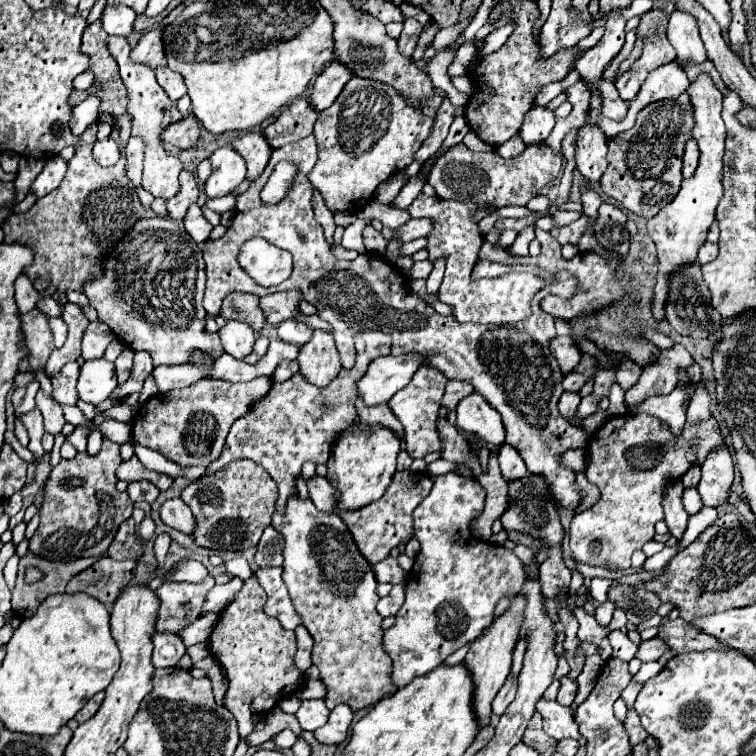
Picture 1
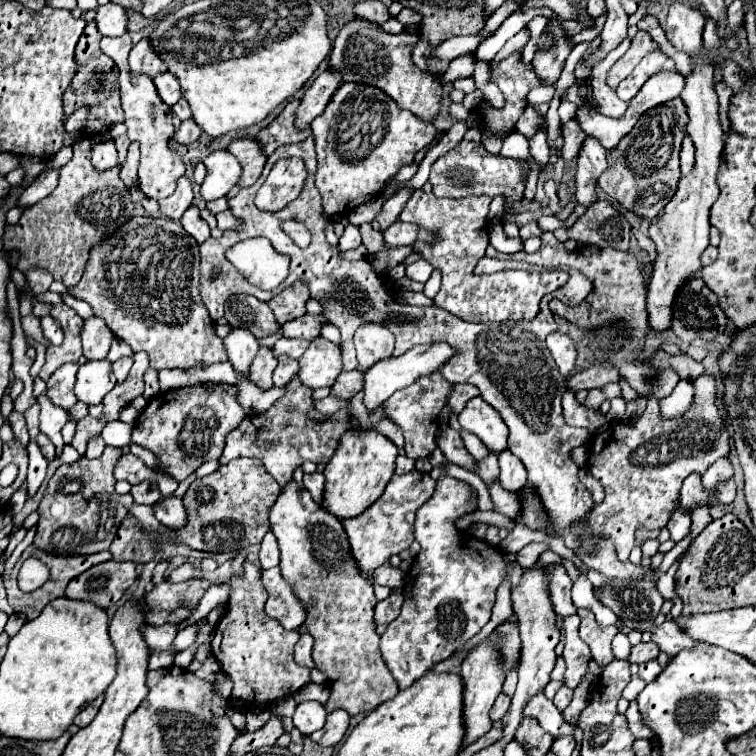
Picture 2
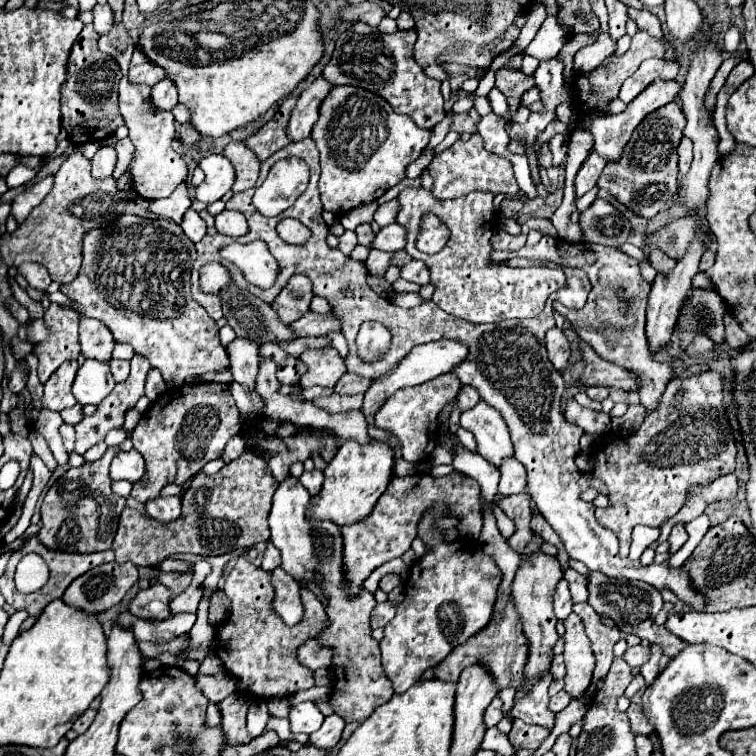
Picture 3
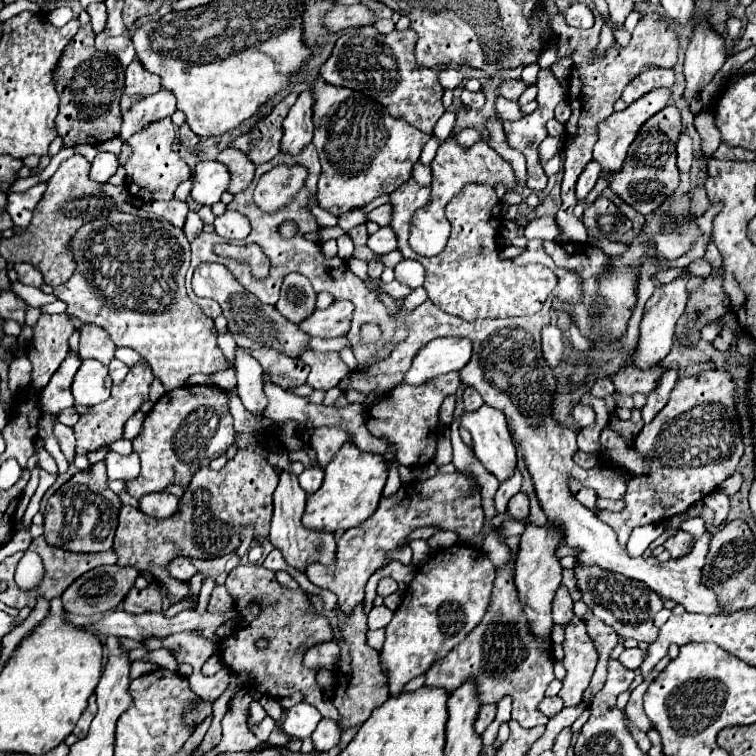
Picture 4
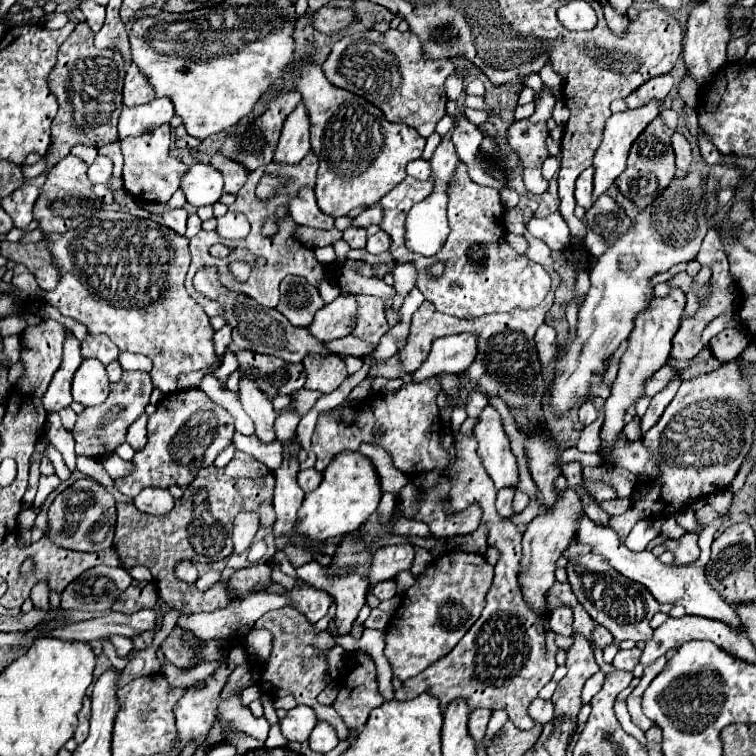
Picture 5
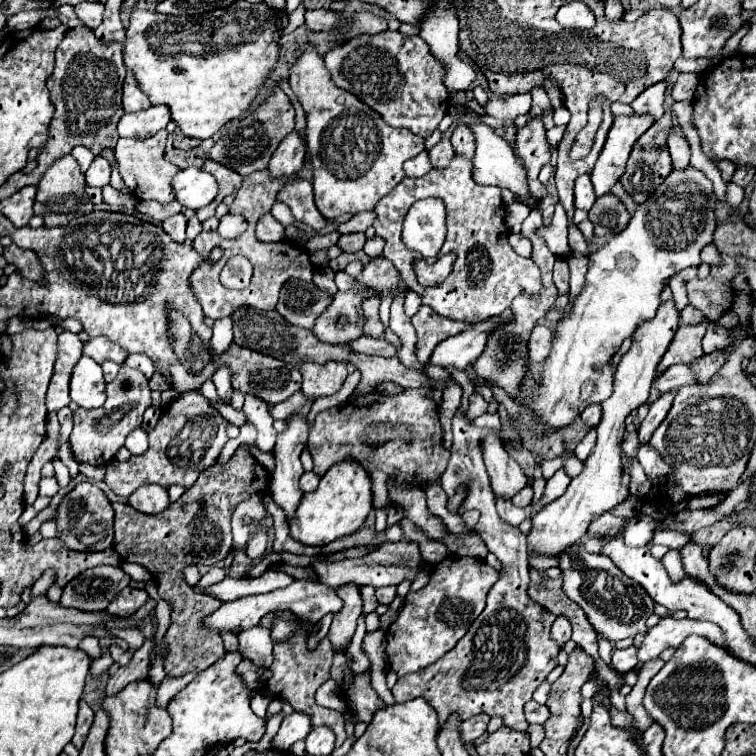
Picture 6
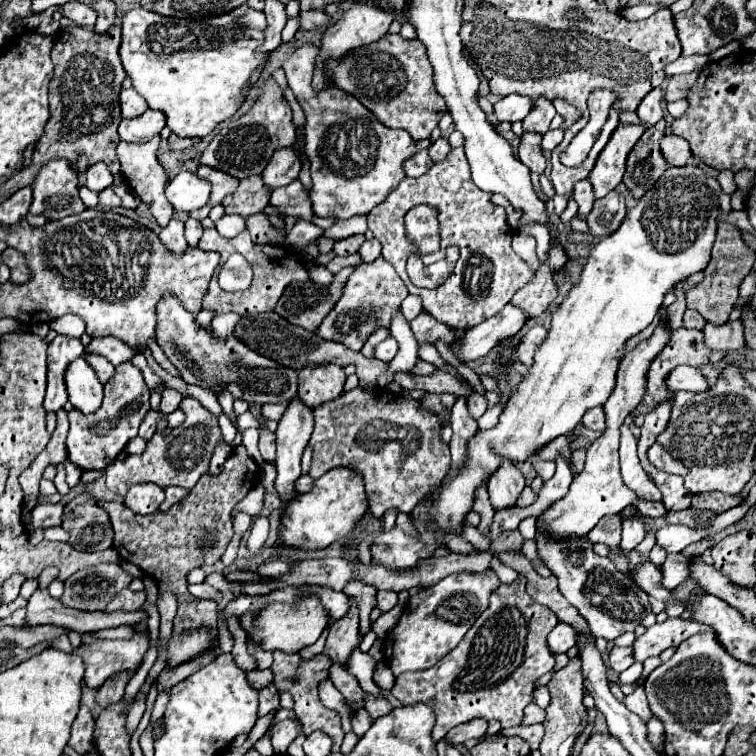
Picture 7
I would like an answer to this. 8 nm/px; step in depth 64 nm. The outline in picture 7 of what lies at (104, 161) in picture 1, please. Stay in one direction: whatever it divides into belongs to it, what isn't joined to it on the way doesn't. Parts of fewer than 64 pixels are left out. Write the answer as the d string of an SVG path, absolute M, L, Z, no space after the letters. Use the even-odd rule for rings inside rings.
M104 164L90 166L86 172L86 186L94 192L102 192L104 188L112 186L112 174Z

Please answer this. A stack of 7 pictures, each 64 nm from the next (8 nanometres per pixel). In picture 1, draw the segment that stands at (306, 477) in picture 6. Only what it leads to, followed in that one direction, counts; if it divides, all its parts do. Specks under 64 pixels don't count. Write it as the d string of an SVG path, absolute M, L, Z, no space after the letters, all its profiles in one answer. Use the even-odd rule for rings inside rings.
M314 474L310 480L308 480L308 492L310 492L310 498L314 502L314 506L318 510L324 510L324 512L334 512L336 510L336 490L332 490L330 482L318 474Z

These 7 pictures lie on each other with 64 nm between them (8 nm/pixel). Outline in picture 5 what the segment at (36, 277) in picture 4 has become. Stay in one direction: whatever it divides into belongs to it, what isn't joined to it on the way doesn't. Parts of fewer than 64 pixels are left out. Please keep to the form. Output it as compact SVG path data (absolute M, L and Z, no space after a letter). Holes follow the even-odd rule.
M100 210L96 212L94 218L84 220L74 230L46 236L46 240L52 242L52 260L60 272L60 282L50 292L38 290L40 286L36 278L28 274L28 268L16 266L11 280L13 290L9 292L16 304L24 306L28 304L30 296L36 296L42 302L58 308L62 316L70 316L78 320L80 324L84 324L90 334L106 334L120 350L140 352L148 356L154 362L152 384L164 394L176 392L178 374L204 370L216 362L214 346L212 346L214 328L210 326L204 310L196 304L196 300L184 288L184 278L190 266L190 252L188 252L186 236L176 236L166 226L160 226L152 220L136 218L126 212ZM118 236L120 236L120 242L126 242L126 250L120 250L120 256L116 256Z

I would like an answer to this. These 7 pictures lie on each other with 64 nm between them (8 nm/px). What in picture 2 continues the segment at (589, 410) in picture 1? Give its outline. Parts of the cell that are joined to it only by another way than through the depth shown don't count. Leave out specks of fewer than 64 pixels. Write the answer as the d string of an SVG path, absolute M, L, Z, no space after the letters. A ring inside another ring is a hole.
M594 388L589 390L583 406L597 411L600 409L600 405L605 399L606 397L600 389Z

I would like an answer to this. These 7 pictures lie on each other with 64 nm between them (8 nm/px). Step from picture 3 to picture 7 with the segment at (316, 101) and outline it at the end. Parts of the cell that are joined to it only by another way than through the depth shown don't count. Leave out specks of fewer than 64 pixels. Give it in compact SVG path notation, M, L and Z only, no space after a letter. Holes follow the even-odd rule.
M292 148L278 150L262 172L264 186L270 190L280 188L280 186L288 186L292 180L298 178L300 168L302 168L300 158L296 156L296 152Z

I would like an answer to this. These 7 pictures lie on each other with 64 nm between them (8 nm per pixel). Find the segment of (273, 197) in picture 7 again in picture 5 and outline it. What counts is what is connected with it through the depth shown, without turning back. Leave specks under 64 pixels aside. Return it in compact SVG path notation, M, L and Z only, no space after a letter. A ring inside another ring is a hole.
M300 188L298 196L292 198L292 202L290 202L290 214L294 218L300 218L302 226L320 228L320 230L334 228L334 220L330 220L326 214L322 214L318 210L318 204L316 204L312 188Z

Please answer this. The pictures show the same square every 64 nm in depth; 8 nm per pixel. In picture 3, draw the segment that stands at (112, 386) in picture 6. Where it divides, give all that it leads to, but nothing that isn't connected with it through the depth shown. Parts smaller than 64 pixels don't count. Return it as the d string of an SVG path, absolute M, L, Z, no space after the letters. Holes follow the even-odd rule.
M138 354L132 358L130 376L128 376L124 382L120 382L120 384L114 386L112 394L110 394L108 398L104 398L104 404L98 404L98 408L96 408L96 412L94 412L92 416L84 416L84 418L74 426L74 428L76 428L76 448L74 448L74 452L84 454L88 448L92 448L92 446L96 446L100 440L104 440L106 434L108 434L112 428L122 428L122 424L124 424L124 414L126 414L130 408L134 408L136 402L144 396L144 384L146 384L146 376L148 376L150 368L152 368L152 366L150 366L150 362L148 362L146 358L142 358L142 356L138 356Z

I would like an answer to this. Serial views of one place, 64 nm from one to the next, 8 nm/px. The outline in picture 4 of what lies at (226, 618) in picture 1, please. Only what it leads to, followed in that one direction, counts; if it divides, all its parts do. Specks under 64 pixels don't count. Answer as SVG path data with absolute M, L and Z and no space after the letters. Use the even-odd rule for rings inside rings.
M260 562L258 564L246 564L234 568L228 578L226 578L226 588L236 598L236 608L244 608L246 604L252 602L252 598L262 600L262 612L260 616L246 628L234 632L230 638L222 642L222 660L232 672L246 670L254 688L262 694L292 694L292 692L302 692L304 700L318 708L322 718L330 718L334 722L340 720L338 710L322 700L322 688L316 682L318 668L306 668L302 664L304 652L316 644L330 642L332 630L328 624L328 618L316 616L312 604L308 602L308 596L302 588L298 590L288 590L280 586L274 578L274 572L264 568ZM258 638L268 640L268 648L258 650L256 640Z

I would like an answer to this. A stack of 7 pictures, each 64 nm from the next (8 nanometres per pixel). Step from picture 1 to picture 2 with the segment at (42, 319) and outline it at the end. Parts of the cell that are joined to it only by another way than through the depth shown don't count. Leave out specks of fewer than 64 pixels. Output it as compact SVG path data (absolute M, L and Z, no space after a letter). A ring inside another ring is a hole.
M30 314L30 316L24 316L24 318L22 318L22 328L24 328L26 336L30 336L30 338L34 338L34 340L42 342L44 346L48 346L48 344L50 344L50 342L42 336L42 330L40 330L40 318L36 318L34 314Z

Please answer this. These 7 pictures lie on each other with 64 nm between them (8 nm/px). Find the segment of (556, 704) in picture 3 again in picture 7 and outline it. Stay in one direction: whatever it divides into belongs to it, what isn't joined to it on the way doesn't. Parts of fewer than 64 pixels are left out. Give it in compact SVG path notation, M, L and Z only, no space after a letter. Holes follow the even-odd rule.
M528 704L526 708L524 708L524 718L522 718L522 726L530 726L530 724L540 724L540 722L544 722L544 718L546 718L546 712L538 706L538 704Z

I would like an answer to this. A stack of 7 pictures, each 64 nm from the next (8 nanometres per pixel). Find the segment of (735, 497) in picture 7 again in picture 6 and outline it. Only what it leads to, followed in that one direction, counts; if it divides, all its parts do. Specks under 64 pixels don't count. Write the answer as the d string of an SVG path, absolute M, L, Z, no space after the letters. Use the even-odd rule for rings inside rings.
M702 494L702 496L692 496L688 508L716 508L722 502L722 494Z

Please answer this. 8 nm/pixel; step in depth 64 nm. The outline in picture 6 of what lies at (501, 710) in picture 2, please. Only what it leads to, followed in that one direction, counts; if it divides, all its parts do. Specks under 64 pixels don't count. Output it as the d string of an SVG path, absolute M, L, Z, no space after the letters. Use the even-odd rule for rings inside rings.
M478 714L476 718L470 718L468 722L462 722L460 728L458 728L462 742L472 742L472 740L480 738L486 732L488 722L490 722L490 718L486 714L482 714L482 716Z

